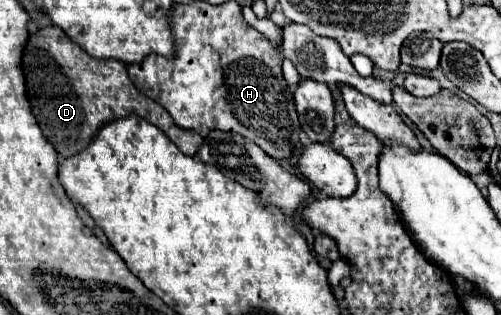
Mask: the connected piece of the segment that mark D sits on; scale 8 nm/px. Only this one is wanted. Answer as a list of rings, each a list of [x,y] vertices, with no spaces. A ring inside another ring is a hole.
[[[41,28],[29,38],[23,52],[23,72],[27,80],[27,94],[31,100],[33,116],[37,118],[45,138],[53,144],[59,156],[71,158],[79,154],[105,126],[117,118],[131,114],[151,122],[163,130],[169,140],[187,156],[195,156],[203,138],[195,132],[175,126],[169,112],[159,102],[141,94],[127,76],[127,66],[119,60],[97,60],[77,46],[61,28]]]

